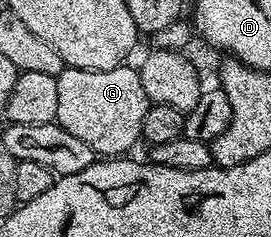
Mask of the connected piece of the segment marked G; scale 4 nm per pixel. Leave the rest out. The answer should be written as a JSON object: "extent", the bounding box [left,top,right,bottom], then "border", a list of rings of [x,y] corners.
{"extent":[55,63,149,159],"border":[[[125,63],[110,71],[86,71],[65,68],[56,78],[58,83],[58,115],[55,124],[61,125],[70,135],[82,139],[86,147],[104,159],[116,159],[141,140],[142,119],[149,107],[142,79],[131,64]]]}

